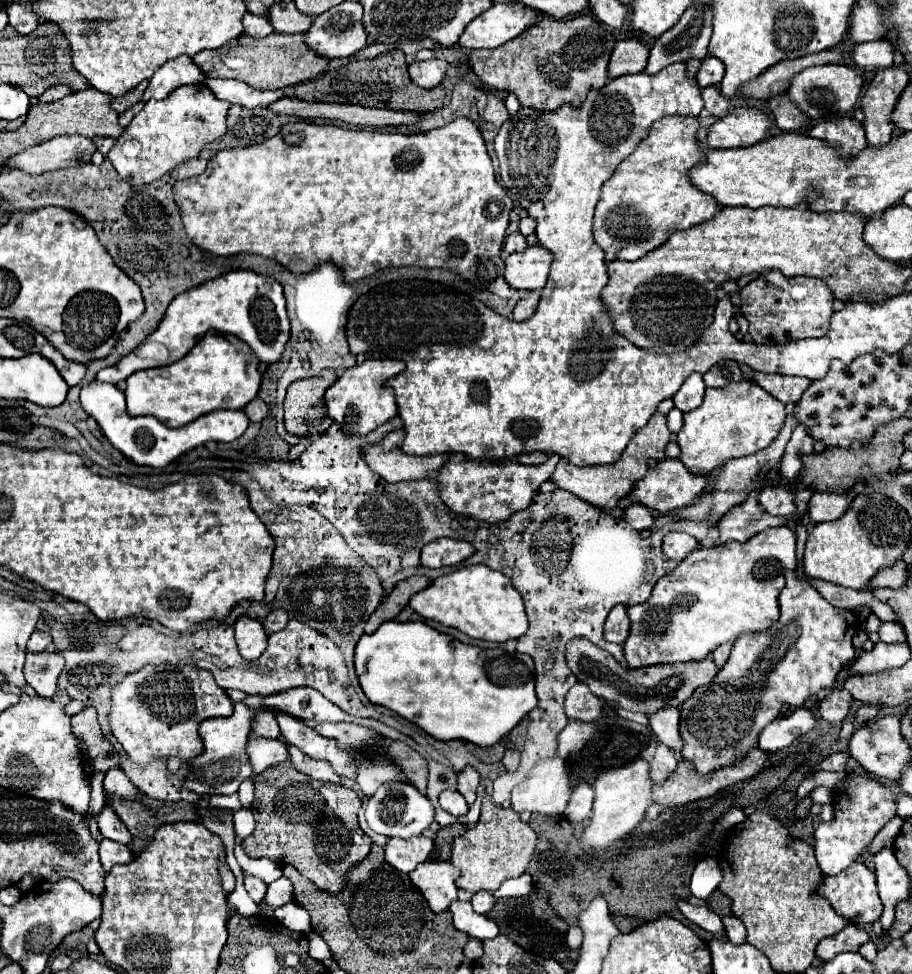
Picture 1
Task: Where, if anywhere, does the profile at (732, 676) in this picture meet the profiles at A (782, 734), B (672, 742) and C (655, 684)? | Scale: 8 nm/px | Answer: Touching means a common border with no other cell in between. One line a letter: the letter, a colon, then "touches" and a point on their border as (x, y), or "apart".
A: touches (765, 727)
B: touches (680, 733)
C: touches (698, 687)

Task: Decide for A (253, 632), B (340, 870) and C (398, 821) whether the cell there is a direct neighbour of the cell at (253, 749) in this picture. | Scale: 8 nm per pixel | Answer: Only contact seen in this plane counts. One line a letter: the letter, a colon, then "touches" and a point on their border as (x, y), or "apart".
A: apart
B: touches (271, 765)
C: apart

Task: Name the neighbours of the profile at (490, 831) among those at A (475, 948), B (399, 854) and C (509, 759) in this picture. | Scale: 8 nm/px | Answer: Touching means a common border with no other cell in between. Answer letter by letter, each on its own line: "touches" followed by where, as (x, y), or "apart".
A: apart
B: apart
C: apart

